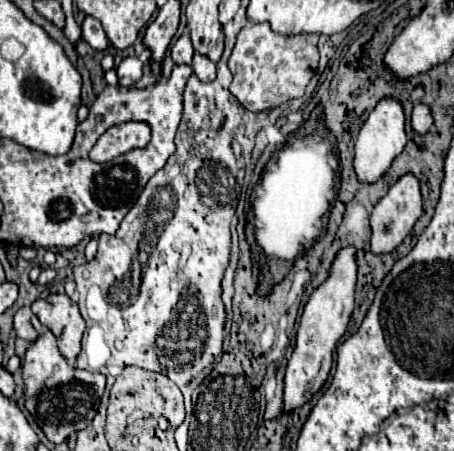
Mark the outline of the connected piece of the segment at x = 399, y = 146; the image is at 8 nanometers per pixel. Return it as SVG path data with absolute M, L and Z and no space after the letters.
M382 99L374 111L368 115L356 137L356 155L354 155L354 171L358 181L376 183L392 165L392 161L402 153L406 145L406 129L404 129L404 111L396 99Z

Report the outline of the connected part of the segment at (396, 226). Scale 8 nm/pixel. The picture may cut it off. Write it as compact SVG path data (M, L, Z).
M404 175L400 177L390 189L388 193L374 205L368 221L370 221L370 251L372 255L384 255L384 253L392 253L402 241L404 237L412 231L412 225L418 221L418 217L422 215L422 195L420 195L420 183L414 175Z

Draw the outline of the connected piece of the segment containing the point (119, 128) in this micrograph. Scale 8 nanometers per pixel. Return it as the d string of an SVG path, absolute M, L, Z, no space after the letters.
M120 123L112 125L100 139L94 143L90 151L90 159L98 163L106 163L116 155L122 155L136 147L146 147L150 141L150 127L146 123Z

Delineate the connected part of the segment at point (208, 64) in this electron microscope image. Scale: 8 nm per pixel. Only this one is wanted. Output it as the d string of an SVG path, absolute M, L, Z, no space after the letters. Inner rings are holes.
M196 53L196 55L194 55L192 71L194 71L194 75L196 75L202 83L214 81L214 77L216 77L216 65L214 65L208 57L202 57L200 53Z

